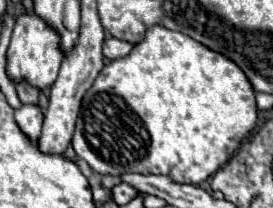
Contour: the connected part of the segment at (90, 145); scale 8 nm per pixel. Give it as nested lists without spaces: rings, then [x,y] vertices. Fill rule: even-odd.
[[[151,26],[145,34],[145,40],[135,44],[133,52],[125,58],[117,58],[113,62],[109,62],[101,74],[97,76],[95,84],[91,86],[91,90],[85,94],[83,98],[83,110],[81,116],[77,118],[77,126],[75,126],[75,134],[73,134],[73,148],[77,152],[79,158],[83,158],[93,170],[97,170],[99,174],[113,174],[119,176],[123,172],[141,172],[141,174],[165,174],[169,178],[173,178],[175,182],[181,184],[201,184],[205,182],[211,174],[217,172],[217,168],[221,164],[225,164],[235,150],[241,146],[241,142],[251,134],[251,130],[257,124],[257,104],[255,104],[255,90],[251,88],[251,82],[247,80],[245,72],[233,62],[227,60],[223,54],[219,52],[211,52],[211,48],[199,44],[197,40],[191,40],[191,36],[163,28],[163,26]],[[141,124],[147,130],[147,134],[141,134]]]

